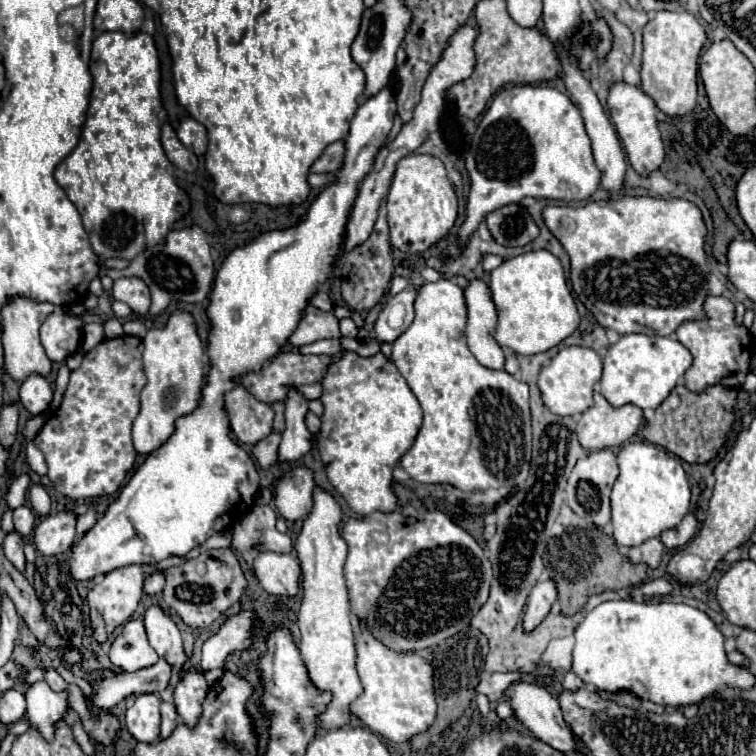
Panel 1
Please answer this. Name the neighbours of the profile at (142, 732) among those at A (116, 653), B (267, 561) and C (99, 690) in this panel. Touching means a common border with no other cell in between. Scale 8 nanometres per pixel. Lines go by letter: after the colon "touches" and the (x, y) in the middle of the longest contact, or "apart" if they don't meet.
A: apart
B: apart
C: touches (145, 693)

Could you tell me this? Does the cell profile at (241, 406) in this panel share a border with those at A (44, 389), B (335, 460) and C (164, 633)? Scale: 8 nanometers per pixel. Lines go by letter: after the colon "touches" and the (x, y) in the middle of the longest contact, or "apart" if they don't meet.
A: apart
B: apart
C: apart

